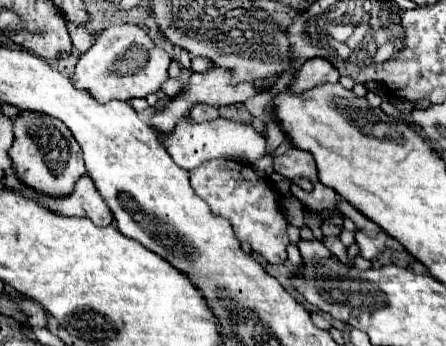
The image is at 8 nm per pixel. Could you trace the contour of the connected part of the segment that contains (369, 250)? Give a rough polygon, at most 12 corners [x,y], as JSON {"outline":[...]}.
{"outline":[[361,230],[355,232],[361,256],[367,260],[385,250],[389,236],[367,238]]}

